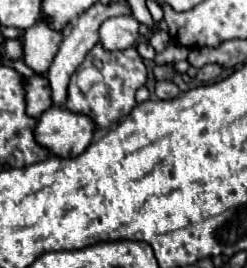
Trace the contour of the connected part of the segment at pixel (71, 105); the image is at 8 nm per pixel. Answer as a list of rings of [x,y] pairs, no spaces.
[[[97,44],[87,54],[85,62],[81,64],[81,68],[87,68],[87,66],[99,68],[99,72],[103,74],[103,82],[91,86],[89,92],[83,94],[79,90],[79,86],[75,84],[75,76],[73,76],[71,84],[69,84],[69,96],[67,96],[65,108],[69,108],[71,112],[79,112],[79,114],[91,116],[97,128],[109,128],[111,124],[117,124],[119,120],[123,120],[133,110],[133,106],[135,106],[135,92],[137,92],[137,88],[141,88],[145,84],[147,68],[145,68],[141,56],[137,56],[135,48],[109,52],[109,50],[101,48],[101,44]]]

